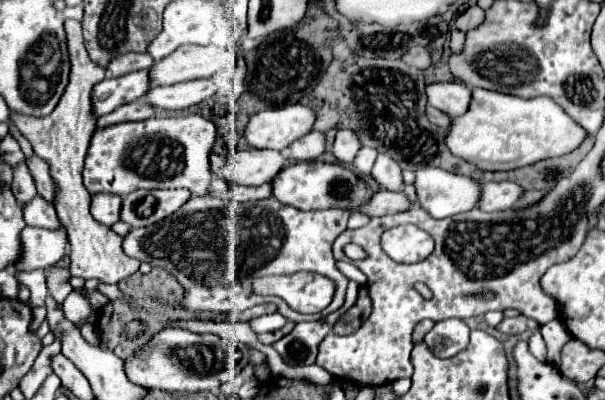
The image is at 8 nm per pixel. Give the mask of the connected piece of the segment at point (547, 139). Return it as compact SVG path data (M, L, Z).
M472 89L472 101L462 117L454 117L444 145L456 157L482 171L510 171L534 161L566 155L576 149L586 131L550 97L522 99L488 89Z

